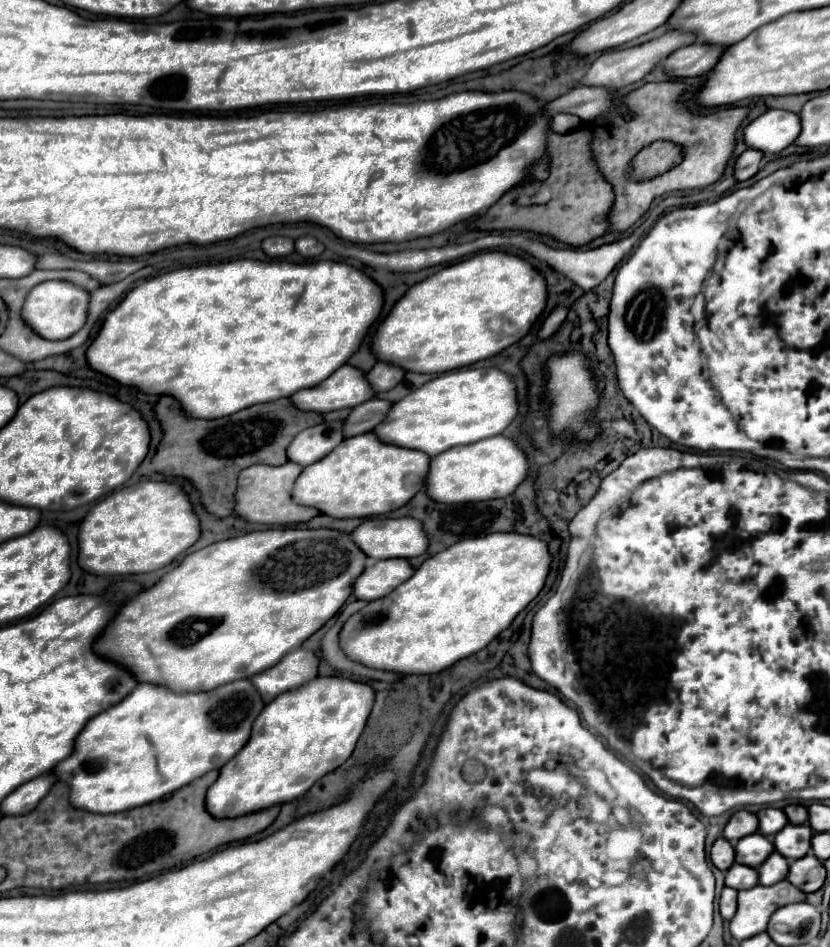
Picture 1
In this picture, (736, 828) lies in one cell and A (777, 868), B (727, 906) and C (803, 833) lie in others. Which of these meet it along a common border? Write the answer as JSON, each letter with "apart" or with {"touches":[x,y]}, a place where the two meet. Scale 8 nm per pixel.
{"A":"apart","B":"apart","C":"apart"}

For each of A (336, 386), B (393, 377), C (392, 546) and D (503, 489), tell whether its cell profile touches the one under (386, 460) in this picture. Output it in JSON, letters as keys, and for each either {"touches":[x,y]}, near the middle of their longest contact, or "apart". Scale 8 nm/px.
{"A":"apart","B":"apart","C":{"touches":[376,516]},"D":{"touches":[427,472]}}

